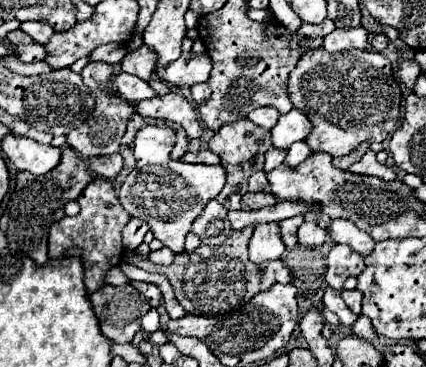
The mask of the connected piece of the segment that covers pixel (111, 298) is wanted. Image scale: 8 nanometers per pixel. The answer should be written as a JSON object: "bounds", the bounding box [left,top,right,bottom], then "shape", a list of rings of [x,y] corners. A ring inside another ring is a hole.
{"bounds":[90,283,150,343],"shape":[[[130,283],[114,287],[114,285],[104,285],[104,289],[98,289],[96,293],[90,295],[90,301],[94,305],[94,313],[100,321],[100,329],[102,333],[112,339],[114,343],[130,343],[134,339],[134,335],[142,329],[140,319],[150,311],[148,299]]]}

